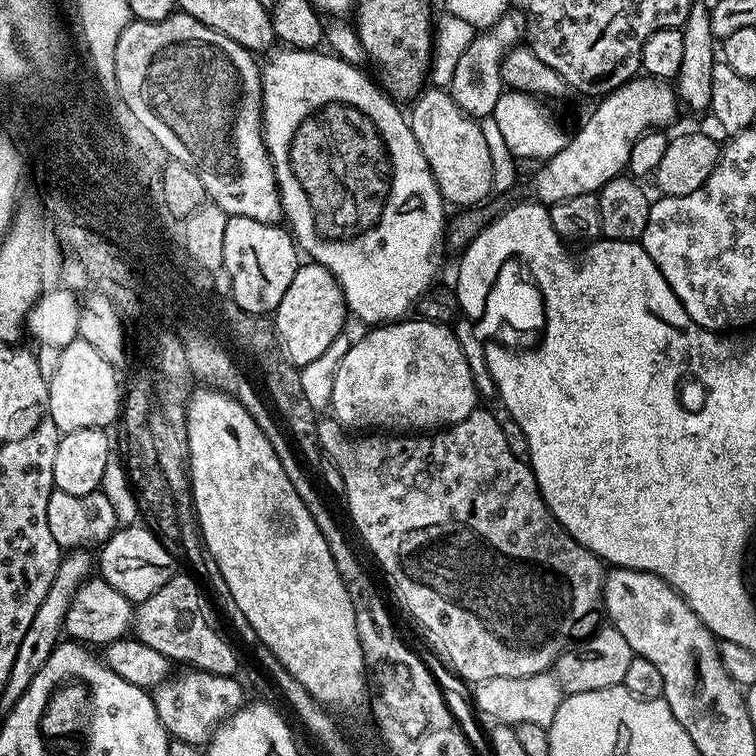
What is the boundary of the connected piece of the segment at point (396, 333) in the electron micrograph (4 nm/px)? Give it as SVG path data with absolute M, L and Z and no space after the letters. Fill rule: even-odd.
M405 318L390 324L372 326L361 340L353 339L337 366L337 373L334 374L333 396L330 405L331 419L336 420L340 427L345 430L443 430L450 424L462 422L462 418L469 416L471 412L477 411L478 395L471 377L470 366L466 364L466 357L462 354L462 348L458 344L453 329L447 324L440 324L436 320L423 318Z

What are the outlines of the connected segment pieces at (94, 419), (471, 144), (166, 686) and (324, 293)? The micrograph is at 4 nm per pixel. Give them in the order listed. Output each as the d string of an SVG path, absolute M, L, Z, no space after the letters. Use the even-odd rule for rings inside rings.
M79 338L59 349L57 356L60 357L56 360L56 369L47 377L47 419L52 420L62 434L91 428L111 429L115 420L117 423L122 407L122 380L116 377L117 369L106 362L90 342Z
M425 87L411 108L412 133L418 142L418 150L422 150L422 158L426 158L430 166L430 174L442 198L449 205L460 204L456 206L476 206L487 201L488 191L494 188L492 164L479 123L467 116L443 87Z
M184 670L181 676L169 675L150 695L154 702L154 710L158 710L158 718L168 731L172 740L181 740L187 744L204 746L212 739L212 733L244 707L246 697L244 688L236 681L235 675L219 676L199 670Z
M301 263L274 313L276 335L290 363L303 366L321 357L330 342L345 331L344 316L348 315L348 305L334 274L321 264Z

